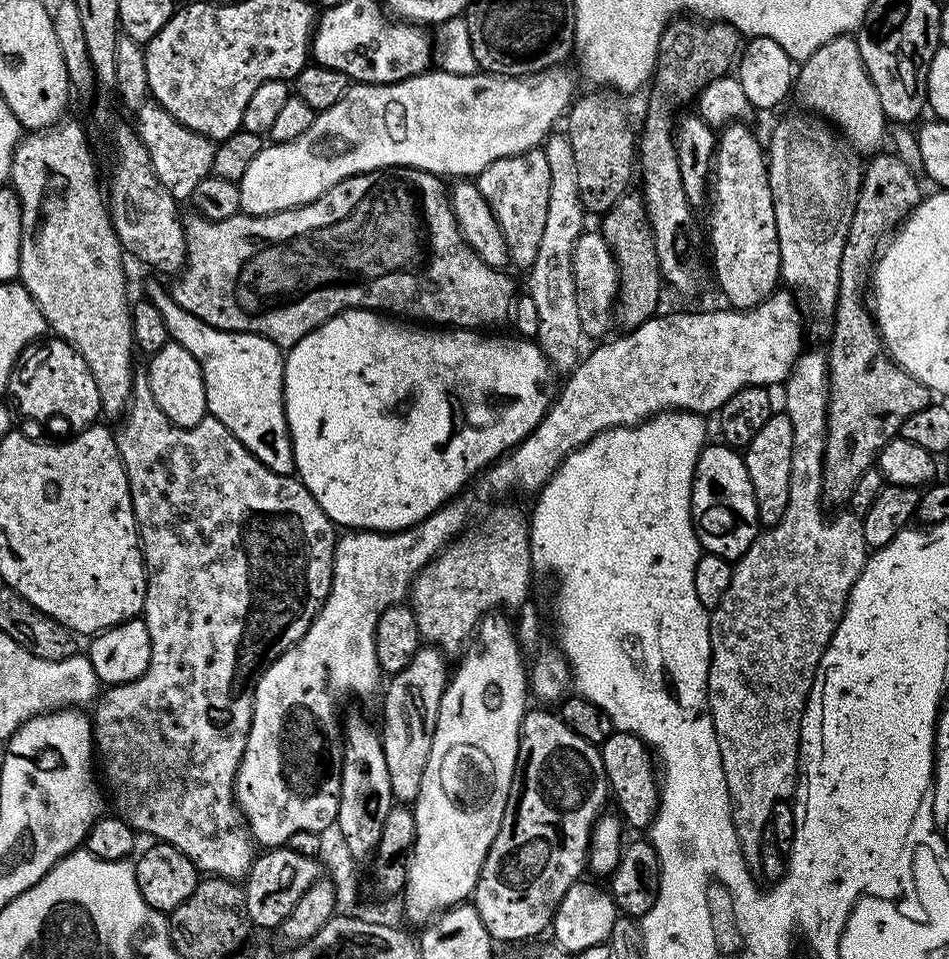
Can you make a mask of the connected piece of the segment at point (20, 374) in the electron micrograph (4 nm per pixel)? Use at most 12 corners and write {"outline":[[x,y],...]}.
{"outline":[[59,338],[25,348],[7,395],[32,420],[97,423],[86,358]]}

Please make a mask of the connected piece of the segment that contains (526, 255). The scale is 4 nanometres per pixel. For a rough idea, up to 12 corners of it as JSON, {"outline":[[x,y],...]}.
{"outline":[[543,147],[490,162],[474,183],[531,268],[546,227]]}

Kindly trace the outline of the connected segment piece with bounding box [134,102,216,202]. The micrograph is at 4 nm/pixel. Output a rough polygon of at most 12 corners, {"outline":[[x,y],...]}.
{"outline":[[161,104],[135,109],[158,182],[178,202],[212,171],[216,144]]}

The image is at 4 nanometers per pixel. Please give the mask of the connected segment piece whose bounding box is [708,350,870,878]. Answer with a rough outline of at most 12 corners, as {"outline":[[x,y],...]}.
{"outline":[[828,357],[782,385],[786,511],[708,617],[743,861],[796,791],[800,723],[870,555],[824,513]]}

